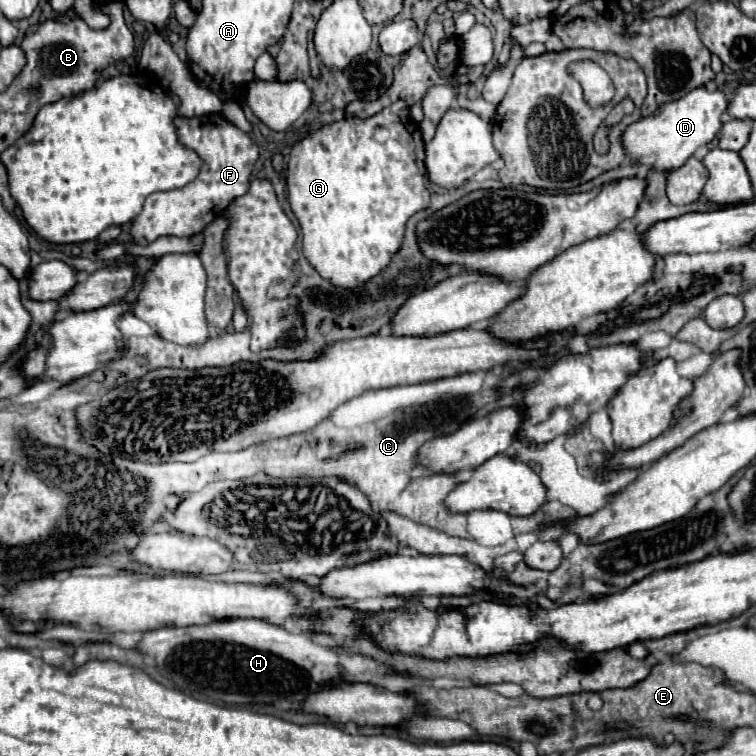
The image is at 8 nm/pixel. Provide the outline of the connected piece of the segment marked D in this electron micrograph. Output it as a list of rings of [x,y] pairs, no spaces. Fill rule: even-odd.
[[[704,86],[702,88],[694,88],[692,92],[688,92],[686,96],[682,96],[680,100],[674,100],[674,102],[668,102],[668,104],[662,104],[652,116],[648,118],[642,118],[638,120],[636,124],[630,124],[624,132],[624,150],[628,152],[628,158],[632,162],[640,162],[640,164],[648,164],[656,170],[662,170],[662,172],[670,172],[670,170],[676,170],[680,168],[700,146],[706,146],[708,142],[714,140],[714,136],[722,130],[722,120],[726,118],[726,110],[728,110],[728,100],[724,96],[724,92],[720,90],[706,90]]]

